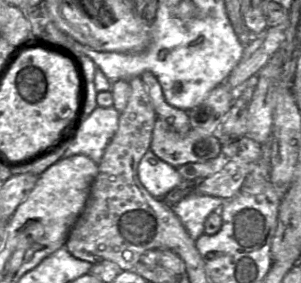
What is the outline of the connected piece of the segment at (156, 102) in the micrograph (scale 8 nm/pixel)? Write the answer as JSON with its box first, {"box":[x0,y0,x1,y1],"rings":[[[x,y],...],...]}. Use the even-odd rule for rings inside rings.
{"box":[141,71,192,133],"rings":[[[146,71],[141,75],[141,79],[147,88],[157,117],[164,119],[179,133],[189,132],[192,128],[187,111],[176,108],[167,102],[156,76]]]}

